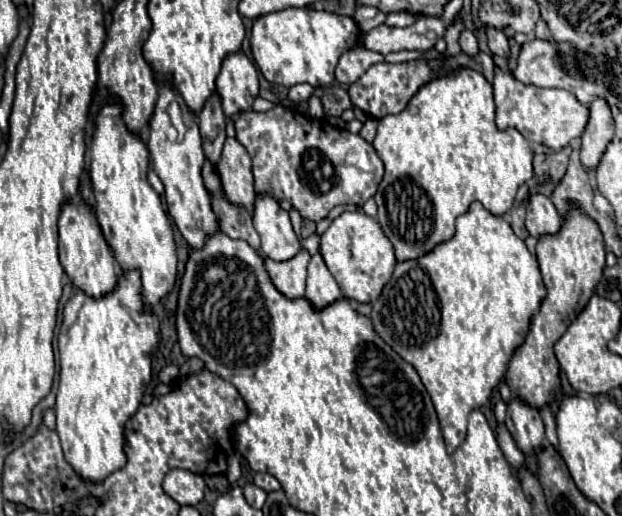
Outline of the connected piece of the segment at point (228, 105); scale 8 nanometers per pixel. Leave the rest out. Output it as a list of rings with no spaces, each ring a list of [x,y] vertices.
[[[241,49],[227,53],[215,79],[215,87],[221,93],[227,117],[251,109],[255,97],[259,95],[259,79],[255,65],[245,57]]]

